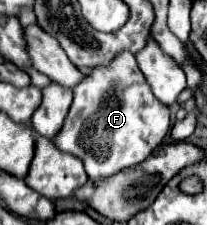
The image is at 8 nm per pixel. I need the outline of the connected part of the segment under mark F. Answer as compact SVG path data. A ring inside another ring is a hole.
M122 53L114 65L92 69L86 81L74 89L66 125L54 143L58 149L80 157L88 179L96 183L142 163L162 143L168 129L170 109L152 95L136 59L130 53Z

